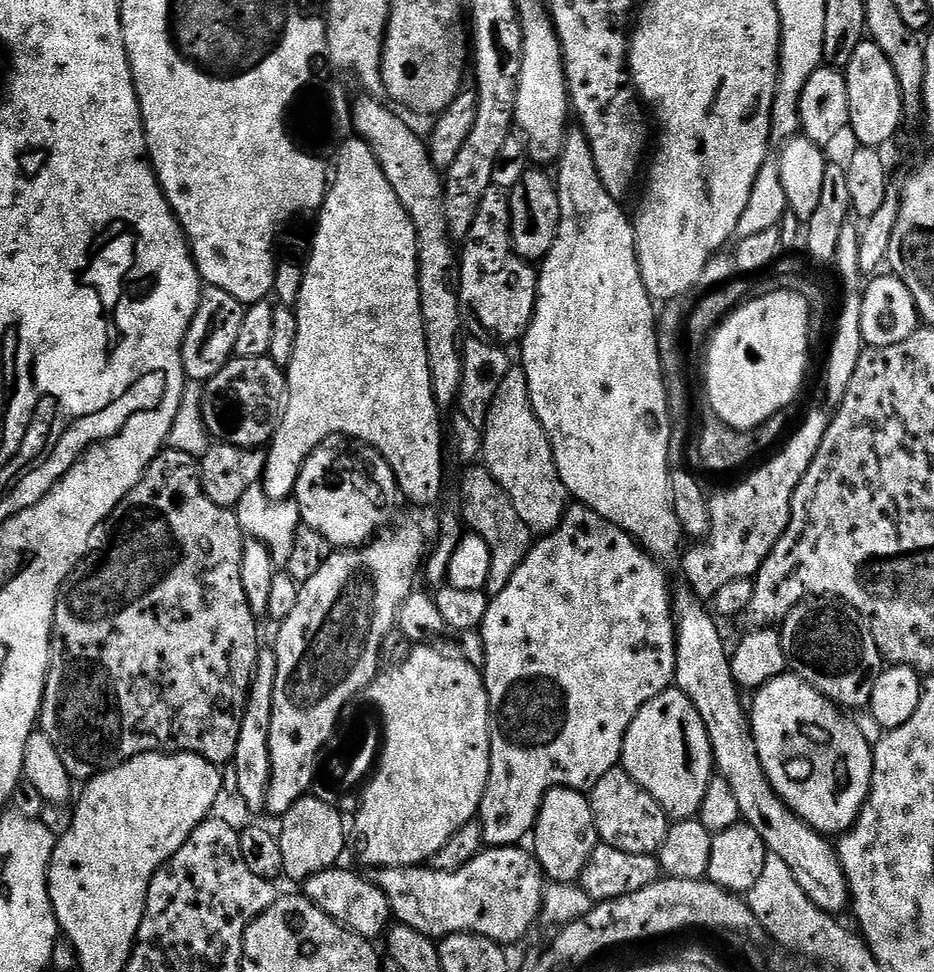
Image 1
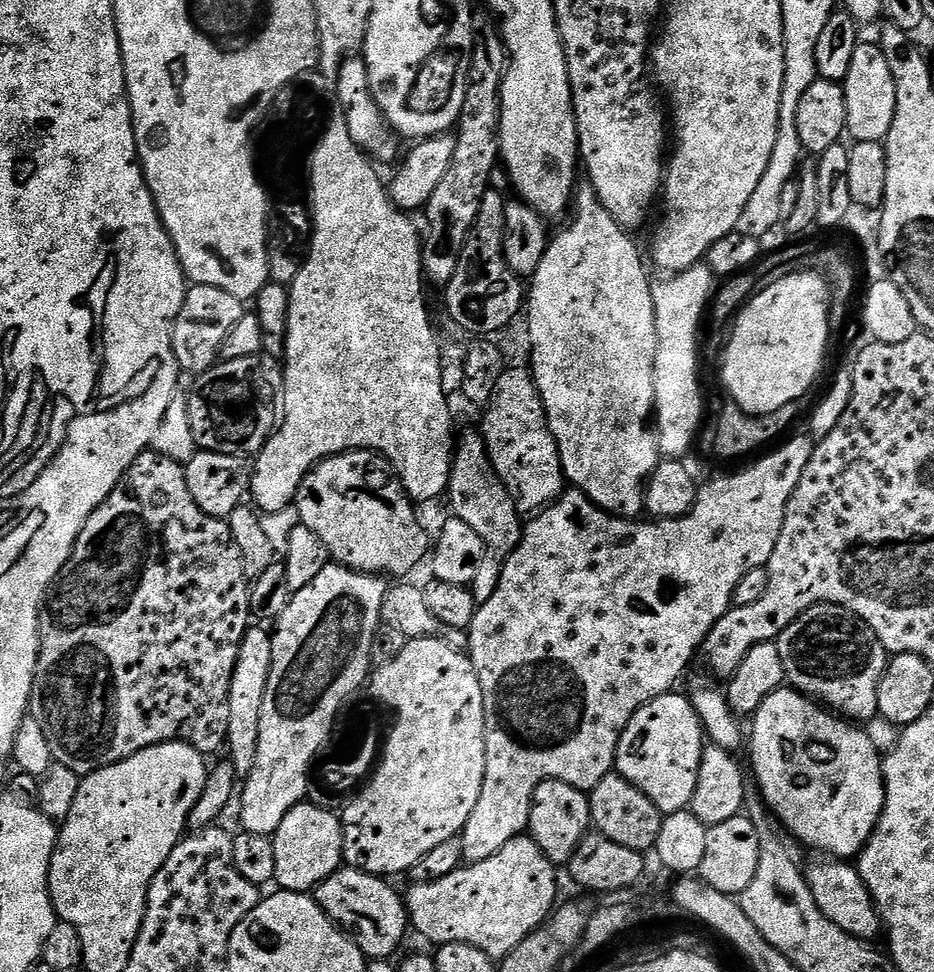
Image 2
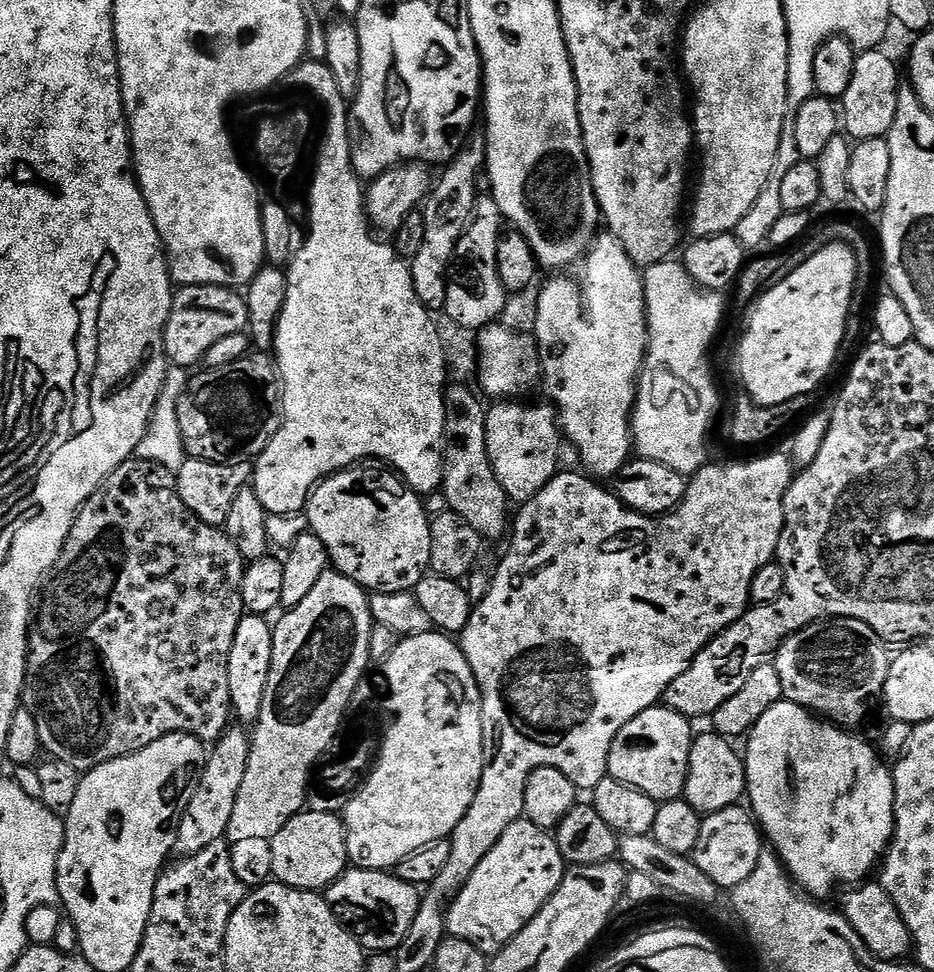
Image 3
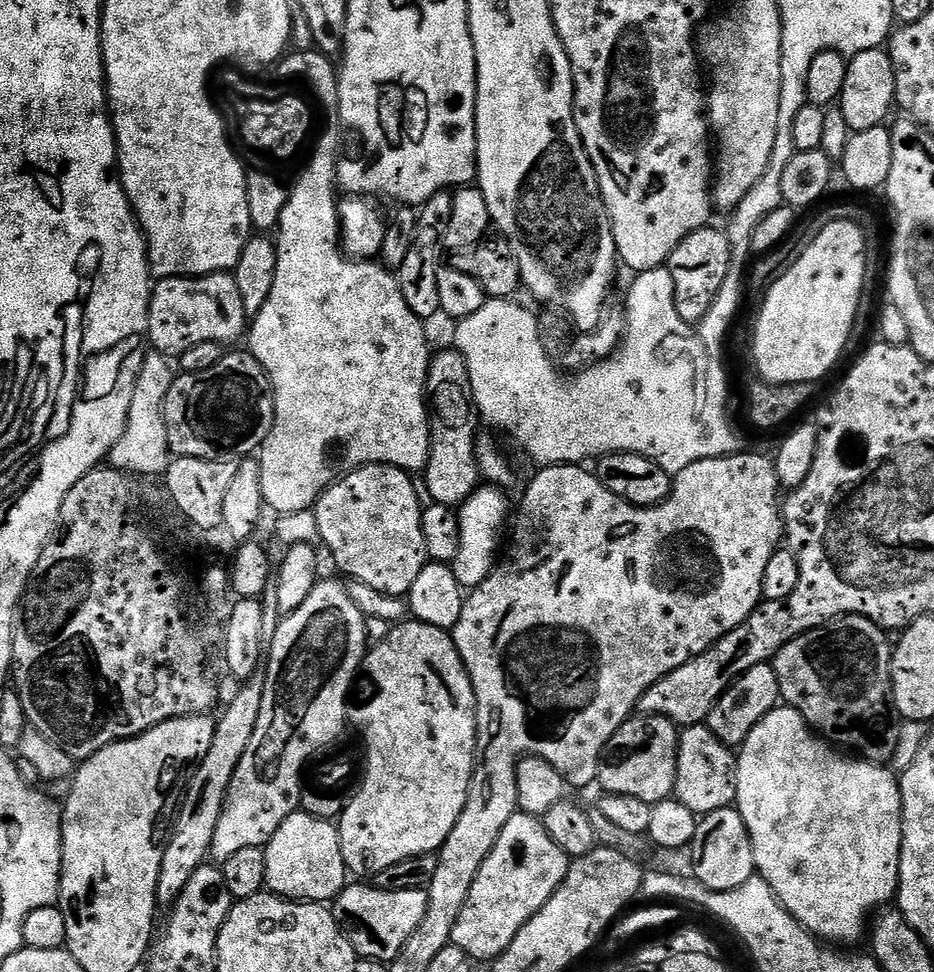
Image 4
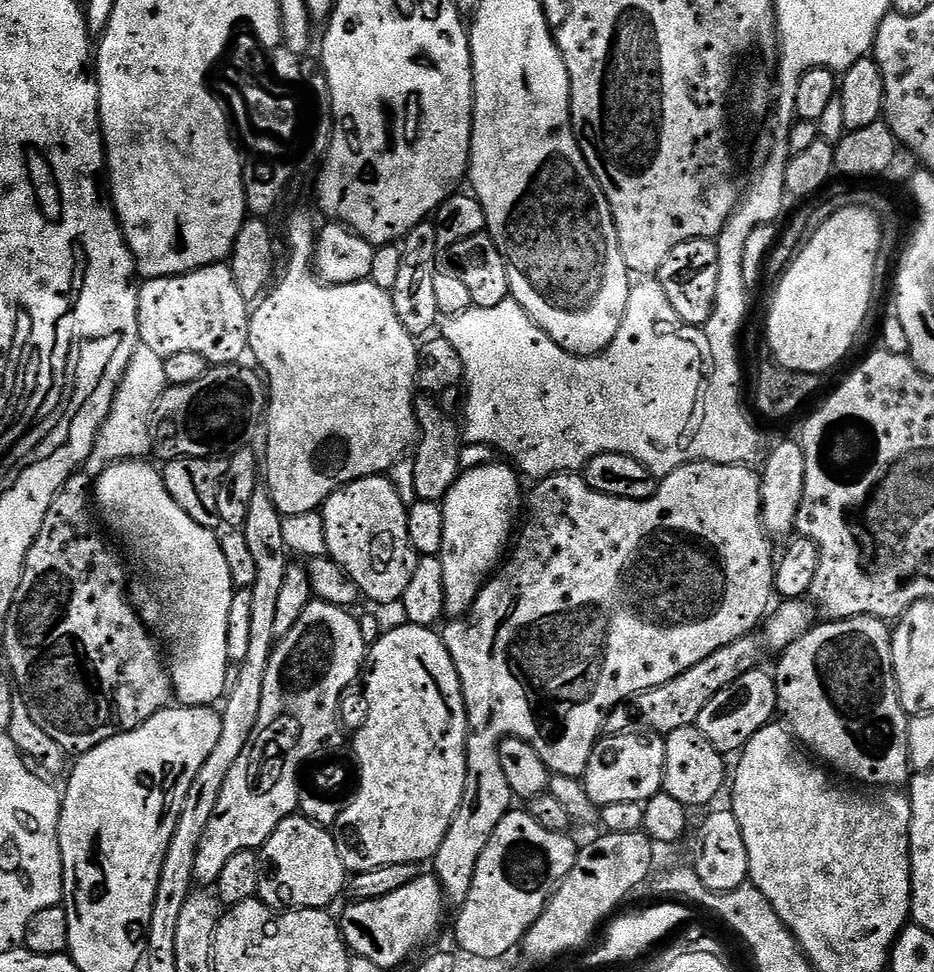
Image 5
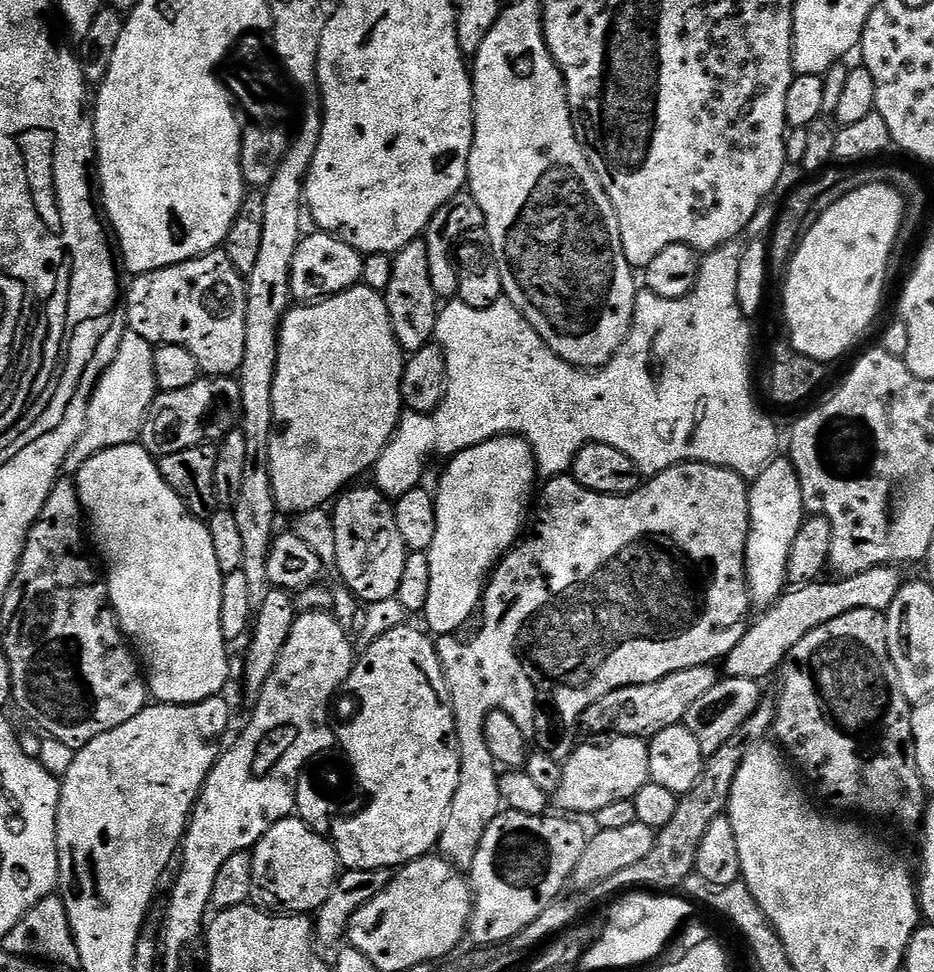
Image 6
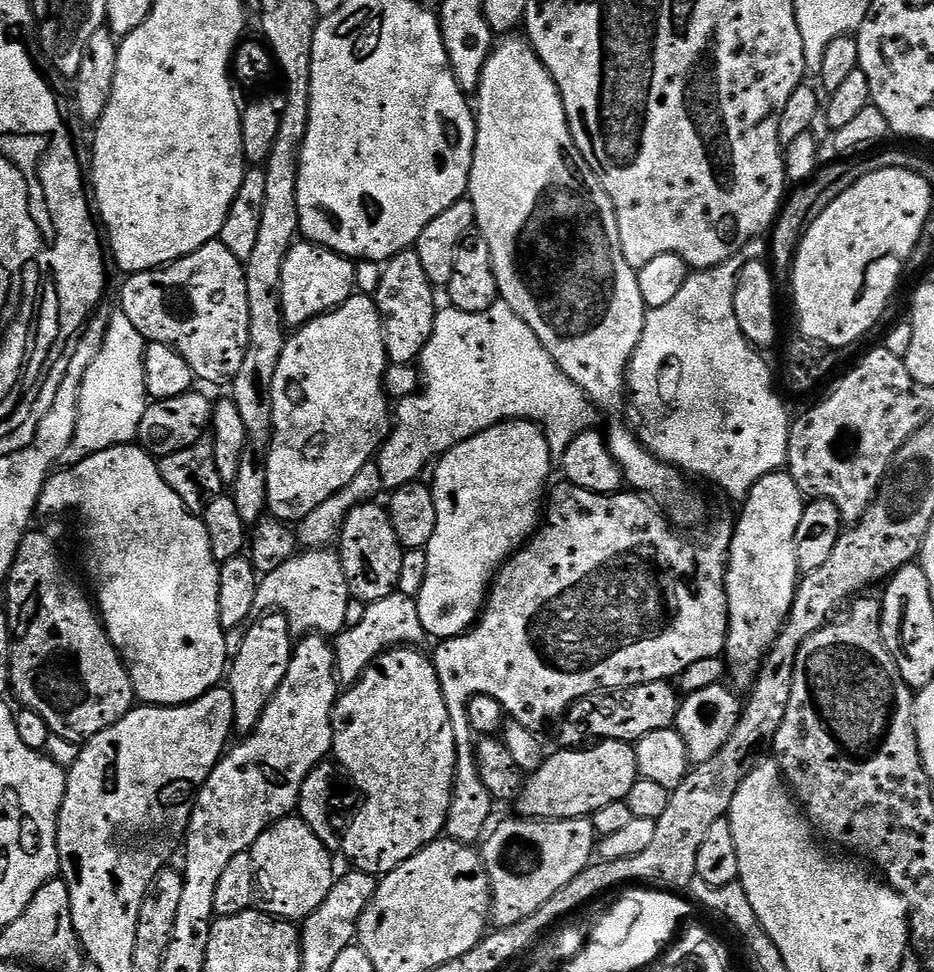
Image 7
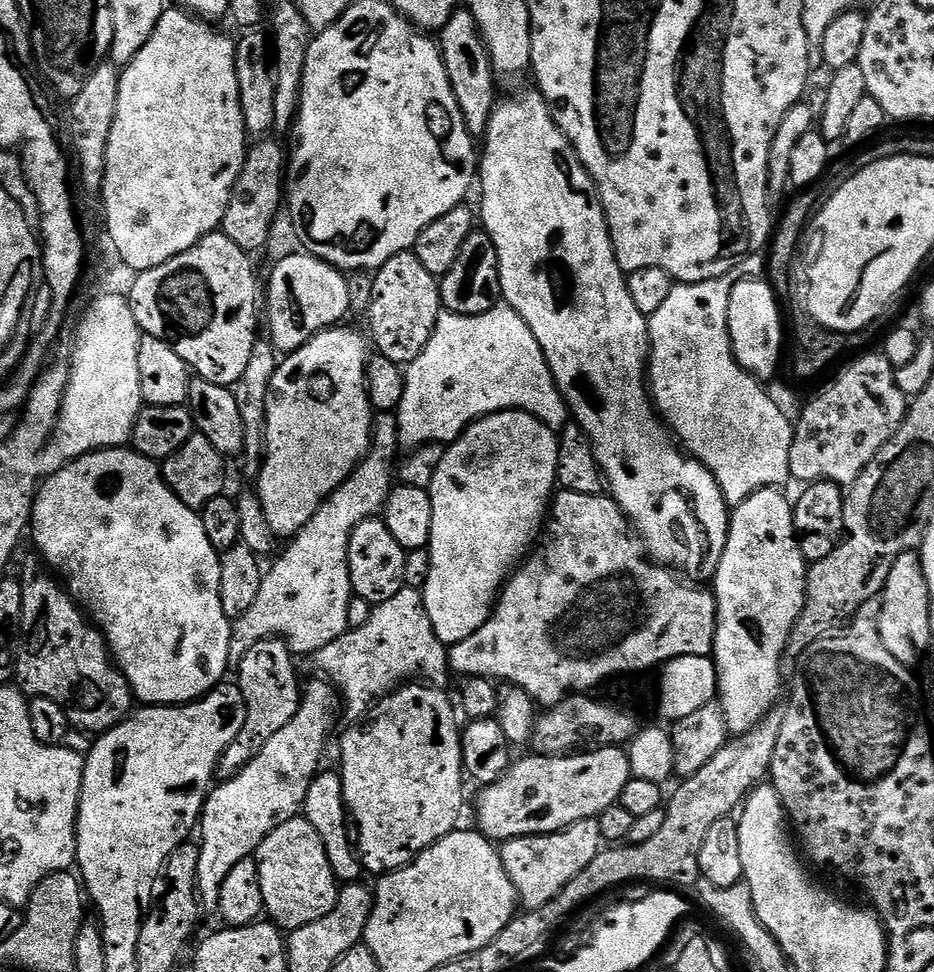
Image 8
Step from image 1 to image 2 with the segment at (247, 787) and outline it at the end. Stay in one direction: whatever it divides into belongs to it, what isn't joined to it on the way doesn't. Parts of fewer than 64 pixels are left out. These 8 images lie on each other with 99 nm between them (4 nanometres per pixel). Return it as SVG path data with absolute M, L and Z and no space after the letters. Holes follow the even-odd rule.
M249 627L238 650L238 662L234 666L234 678L230 682L230 730L226 748L232 751L230 763L236 768L237 777L247 777L258 754L258 722L262 718L262 698L266 694L266 682L272 665L272 632L269 629Z

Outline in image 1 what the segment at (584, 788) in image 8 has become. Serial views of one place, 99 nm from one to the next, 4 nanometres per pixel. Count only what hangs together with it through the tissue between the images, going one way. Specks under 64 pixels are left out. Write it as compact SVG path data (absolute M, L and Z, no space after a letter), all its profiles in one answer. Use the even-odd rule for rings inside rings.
M669 686L662 694L658 694L630 722L630 730L624 739L624 755L622 767L625 772L662 806L662 810L668 816L669 821L690 820L699 817L702 798L706 798L706 790L710 790L710 782L716 772L716 759L712 757L712 743L710 734L702 722L702 714L690 702L686 694L682 694L679 688Z

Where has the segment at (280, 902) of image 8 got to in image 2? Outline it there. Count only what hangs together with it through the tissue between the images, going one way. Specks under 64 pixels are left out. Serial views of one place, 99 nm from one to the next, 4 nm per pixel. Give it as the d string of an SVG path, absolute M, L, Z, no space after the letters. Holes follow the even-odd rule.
M311 802L293 806L282 818L282 826L272 836L274 846L275 883L285 892L306 892L323 884L327 876L333 876L344 858L344 826L341 817L333 809L319 808Z

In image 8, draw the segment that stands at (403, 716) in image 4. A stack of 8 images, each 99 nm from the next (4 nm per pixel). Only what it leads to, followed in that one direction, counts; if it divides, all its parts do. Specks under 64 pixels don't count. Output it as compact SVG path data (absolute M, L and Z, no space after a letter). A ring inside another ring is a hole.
M420 682L405 683L381 696L367 709L363 719L345 730L340 740L338 771L344 787L344 803L354 821L354 844L365 873L396 872L412 863L434 842L457 831L459 824L456 823L464 808L466 769L460 749L462 732L458 724L456 728L457 713L446 693Z

